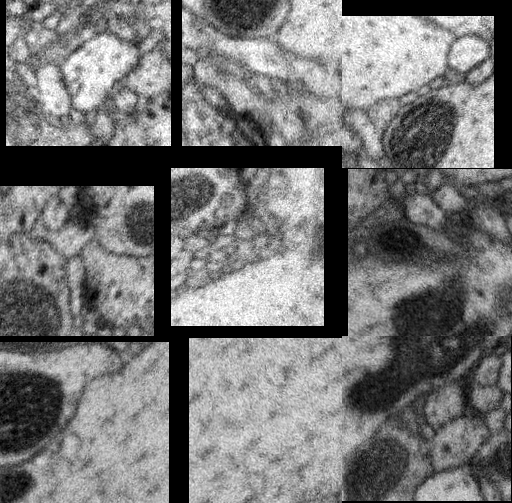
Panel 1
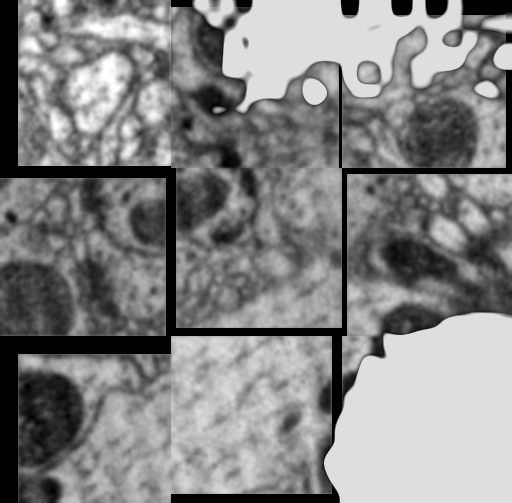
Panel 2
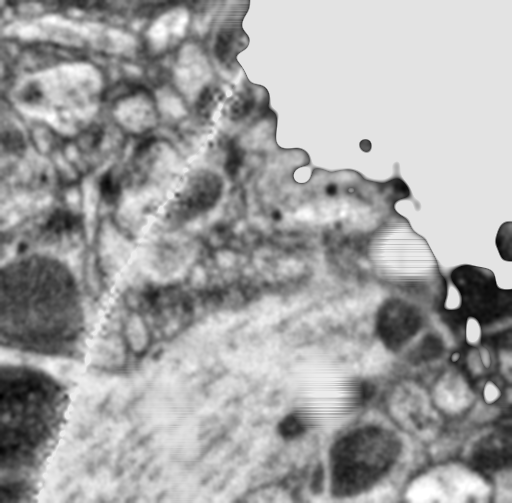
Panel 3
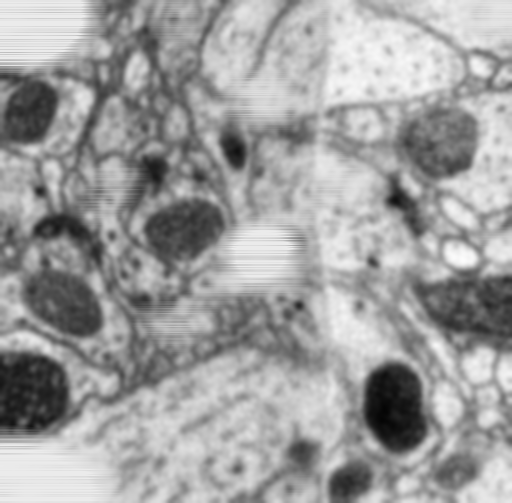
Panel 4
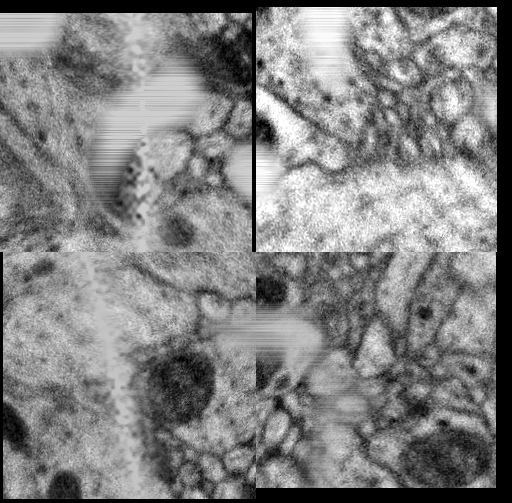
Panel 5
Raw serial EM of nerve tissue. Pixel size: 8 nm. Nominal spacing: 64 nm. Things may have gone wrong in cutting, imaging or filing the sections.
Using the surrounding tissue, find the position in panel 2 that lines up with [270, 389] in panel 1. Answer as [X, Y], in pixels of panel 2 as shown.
[239, 386]

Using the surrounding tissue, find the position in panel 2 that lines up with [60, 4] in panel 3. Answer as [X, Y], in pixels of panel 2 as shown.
[98, 0]

